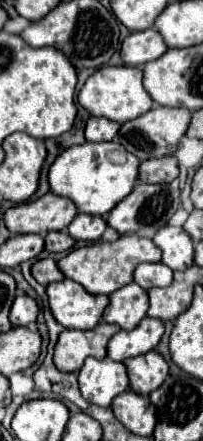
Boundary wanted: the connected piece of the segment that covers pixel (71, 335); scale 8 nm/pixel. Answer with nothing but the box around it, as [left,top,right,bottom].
[53,321,121,373]

